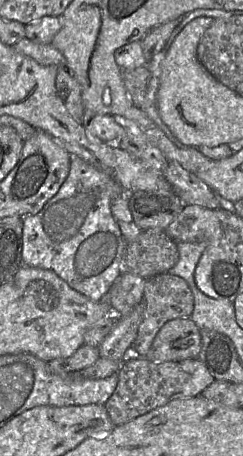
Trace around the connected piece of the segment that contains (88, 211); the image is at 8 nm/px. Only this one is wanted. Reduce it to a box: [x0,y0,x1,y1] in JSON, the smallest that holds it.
[22,156,128,302]

